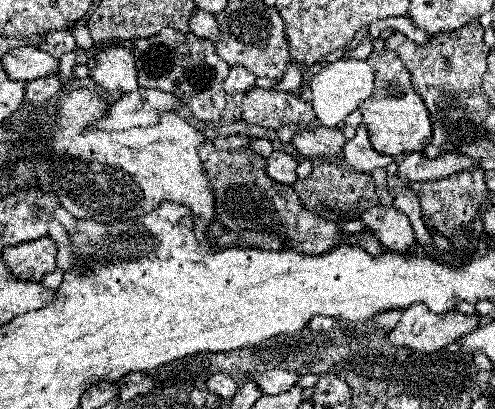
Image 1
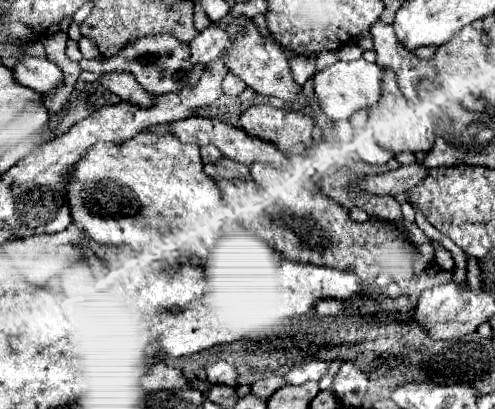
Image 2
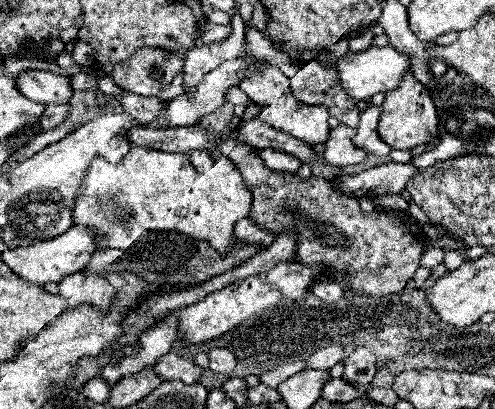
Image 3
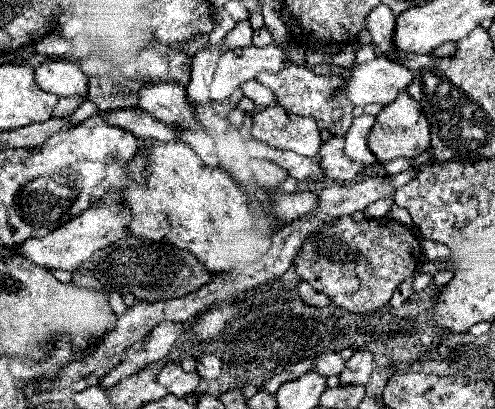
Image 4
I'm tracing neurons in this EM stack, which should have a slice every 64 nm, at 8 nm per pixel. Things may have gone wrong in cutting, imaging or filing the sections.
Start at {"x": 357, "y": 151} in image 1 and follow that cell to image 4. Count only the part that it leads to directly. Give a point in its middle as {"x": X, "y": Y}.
{"x": 356, "y": 150}

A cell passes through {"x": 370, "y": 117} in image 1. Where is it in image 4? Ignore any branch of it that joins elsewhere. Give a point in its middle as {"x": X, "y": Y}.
{"x": 401, "y": 130}

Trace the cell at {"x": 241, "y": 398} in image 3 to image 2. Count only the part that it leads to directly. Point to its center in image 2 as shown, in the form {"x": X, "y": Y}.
{"x": 226, "y": 397}

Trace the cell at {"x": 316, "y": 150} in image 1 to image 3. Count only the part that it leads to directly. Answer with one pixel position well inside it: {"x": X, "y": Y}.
{"x": 340, "y": 150}

